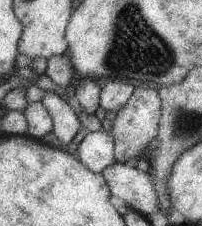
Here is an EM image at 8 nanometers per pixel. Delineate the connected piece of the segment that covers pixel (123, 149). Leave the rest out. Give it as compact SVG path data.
M137 84L135 93L117 112L116 118L112 121L111 134L114 137L114 152L116 161L122 164L135 165L137 153L160 132L159 117L161 117L161 99L153 87L143 87Z

